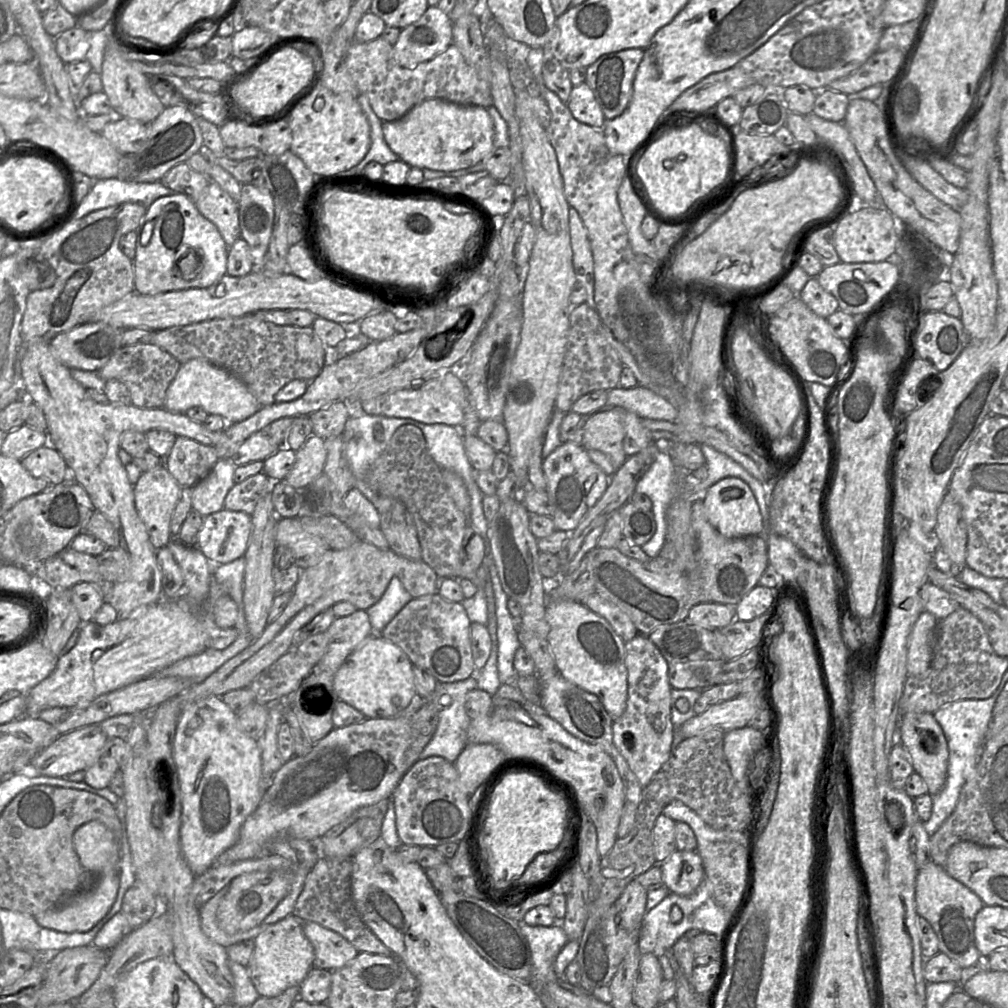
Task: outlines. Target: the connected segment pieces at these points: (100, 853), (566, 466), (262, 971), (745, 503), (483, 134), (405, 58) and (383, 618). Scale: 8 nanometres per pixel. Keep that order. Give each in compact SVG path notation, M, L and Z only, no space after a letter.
M91 820L79 826L73 833L73 845L81 865L97 876L95 884L76 895L64 905L35 916L44 928L60 932L85 932L96 925L112 907L119 888L120 845L113 832L102 822Z
M571 441L562 443L542 463L546 478L546 491L553 506L552 520L556 530L573 531L583 516L597 503L610 483L608 476L589 457L582 445Z
M293 914L268 926L254 939L255 947L247 967L260 996L275 997L286 989L299 986L314 967L314 949L303 931L303 922Z
M726 477L703 494L702 501L709 523L723 536L739 538L764 533L764 523L753 492L748 484L735 477Z
M429 98L397 120L383 121L382 132L390 149L410 167L455 171L475 166L494 149L492 117L479 105L460 105Z
M428 6L414 23L401 29L393 45L395 62L405 68L414 68L443 52L453 43L453 22L437 6Z
M393 577L380 600L365 610L374 632L380 633L412 599L399 578Z

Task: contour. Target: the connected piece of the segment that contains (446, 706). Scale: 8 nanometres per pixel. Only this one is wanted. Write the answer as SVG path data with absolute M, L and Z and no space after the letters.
M477 672L475 675L469 678L452 682L452 683L440 683L437 681L437 687L431 697L426 700L436 701L440 709L439 721L437 729L425 746L423 751L419 755L419 759L426 759L432 756L443 757L447 761L454 763L464 748L467 746L467 731L471 723L471 719L465 710L465 700L468 692L476 689L477 686Z

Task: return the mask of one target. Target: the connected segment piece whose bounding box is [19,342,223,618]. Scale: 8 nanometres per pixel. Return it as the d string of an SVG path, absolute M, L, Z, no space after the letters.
M49 342L29 344L21 350L19 378L25 399L36 404L44 413L48 444L55 447L67 466L74 470L76 482L88 493L95 510L100 511L114 525L119 535L119 547L128 554L129 577L113 583L105 602L110 603L118 617L122 618L128 617L140 606L159 602L163 598L162 573L157 563L156 550L135 508L133 485L118 456L120 436L128 430L146 433L151 429L163 429L176 436L214 446L222 438L223 430L210 431L202 423L189 419L185 413L164 408L95 402L71 376L70 369L53 355Z

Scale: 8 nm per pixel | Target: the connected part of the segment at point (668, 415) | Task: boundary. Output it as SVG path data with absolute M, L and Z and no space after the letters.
M640 385L629 389L618 386L608 390L606 404L624 408L641 418L673 422L678 416L678 410L671 403Z

